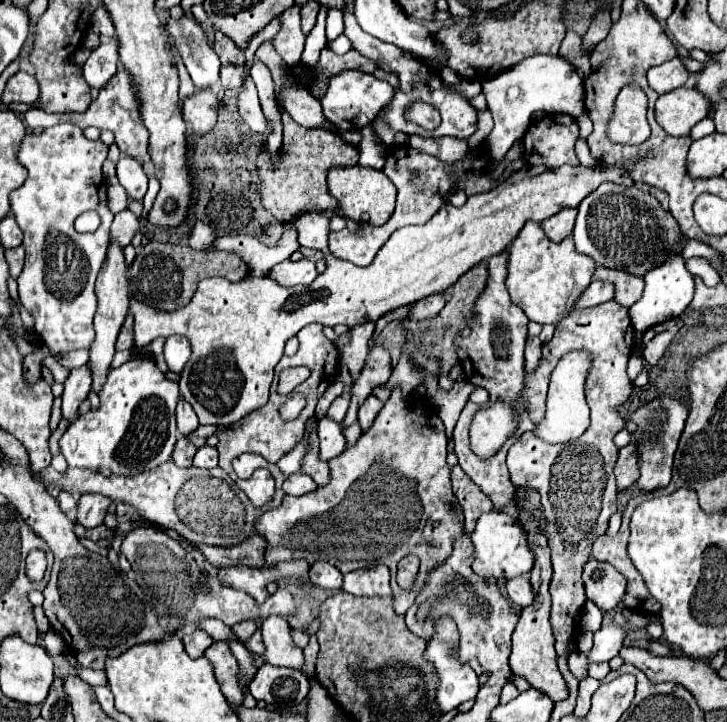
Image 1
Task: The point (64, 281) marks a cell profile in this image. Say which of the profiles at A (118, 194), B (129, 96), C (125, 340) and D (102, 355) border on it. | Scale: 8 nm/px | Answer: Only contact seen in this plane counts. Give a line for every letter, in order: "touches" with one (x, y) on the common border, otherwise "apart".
A: touches (107, 200)
B: touches (65, 122)
C: apart
D: touches (97, 296)

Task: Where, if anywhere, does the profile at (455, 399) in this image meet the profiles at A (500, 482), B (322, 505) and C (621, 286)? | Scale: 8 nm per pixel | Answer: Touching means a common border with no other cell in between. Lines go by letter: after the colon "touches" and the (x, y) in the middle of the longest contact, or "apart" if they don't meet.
A: touches (457, 419)
B: touches (439, 417)
C: apart

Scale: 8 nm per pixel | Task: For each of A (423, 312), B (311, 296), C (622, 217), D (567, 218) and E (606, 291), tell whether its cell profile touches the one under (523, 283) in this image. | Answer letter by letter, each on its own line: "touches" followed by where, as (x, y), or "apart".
A: apart
B: touches (521, 229)
C: touches (582, 253)
D: touches (549, 237)
E: touches (580, 294)

